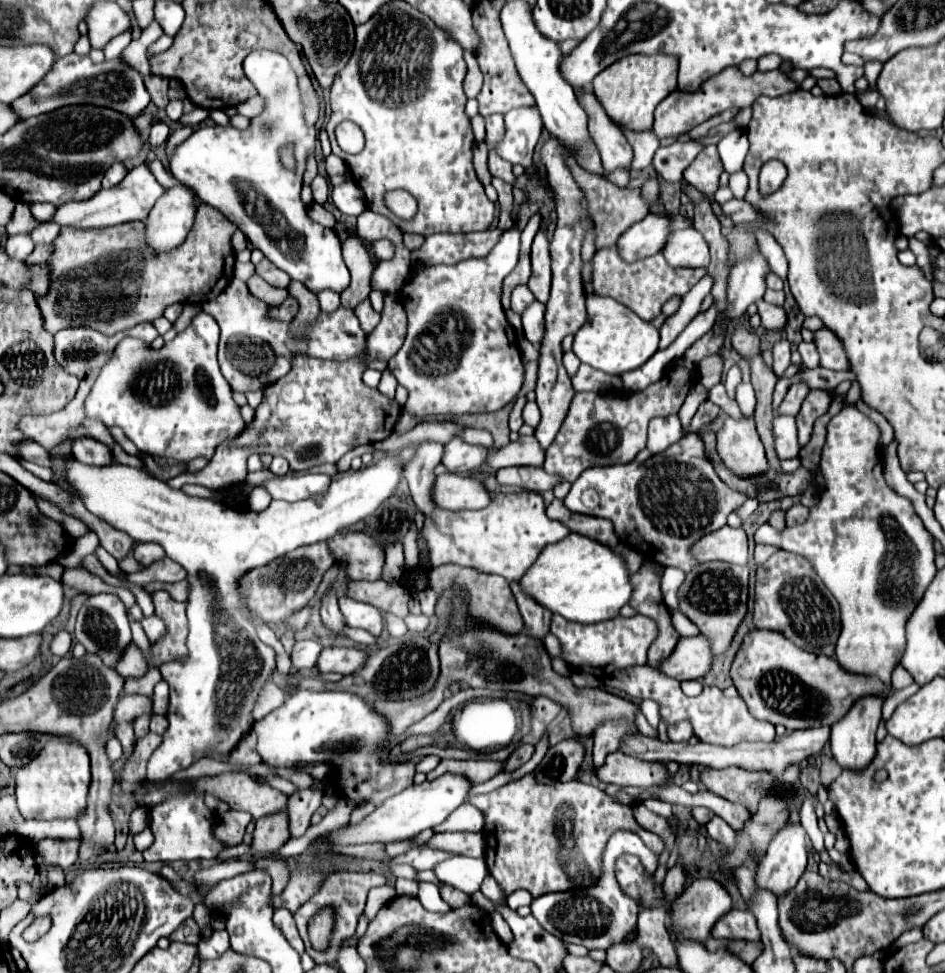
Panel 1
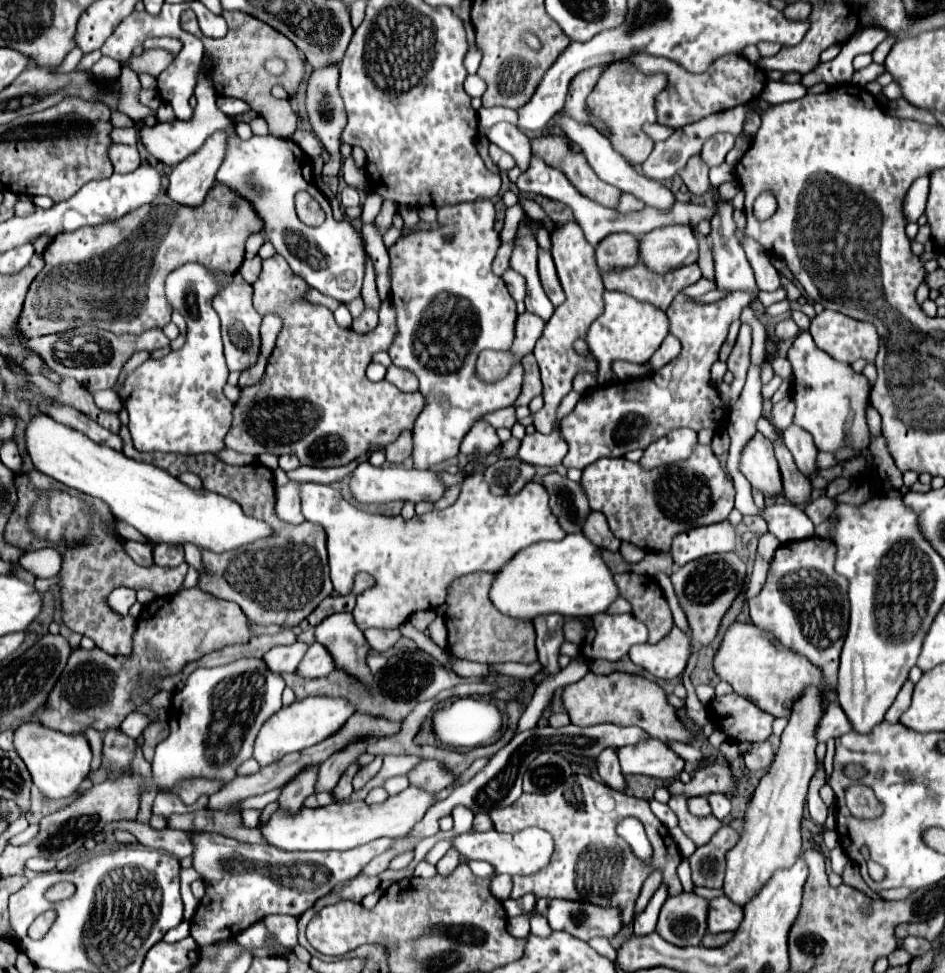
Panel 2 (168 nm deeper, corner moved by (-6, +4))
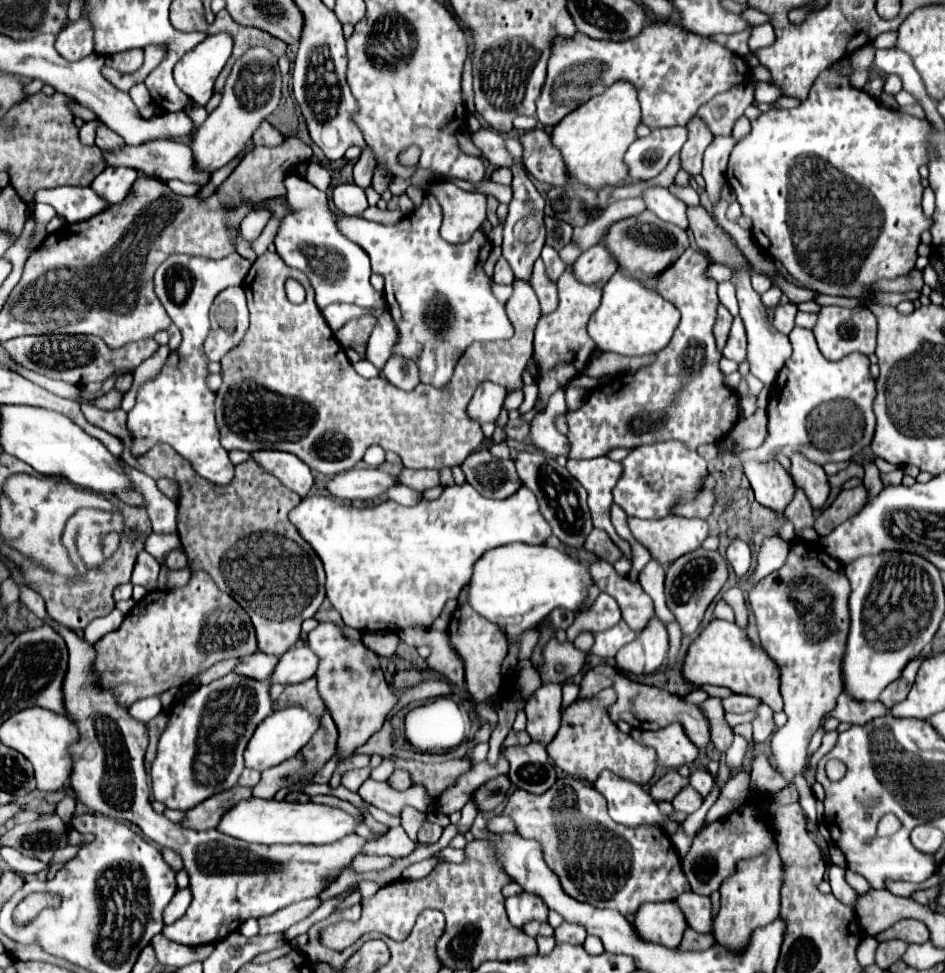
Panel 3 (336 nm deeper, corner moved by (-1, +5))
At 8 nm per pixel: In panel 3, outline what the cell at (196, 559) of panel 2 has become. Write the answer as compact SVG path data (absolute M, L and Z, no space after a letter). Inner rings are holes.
M119 460L119 464L123 466L125 474L129 476L135 492L139 492L143 496L145 510L149 514L149 520L153 524L153 530L155 532L163 532L163 534L175 532L177 530L177 520L175 520L177 504L157 490L155 480L143 476L143 472L139 472L139 470L123 464L123 460Z

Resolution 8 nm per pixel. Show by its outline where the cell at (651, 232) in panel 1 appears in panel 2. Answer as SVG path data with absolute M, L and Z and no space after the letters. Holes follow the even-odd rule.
M612 233L596 247L600 271L632 267L640 261L640 239L632 233Z

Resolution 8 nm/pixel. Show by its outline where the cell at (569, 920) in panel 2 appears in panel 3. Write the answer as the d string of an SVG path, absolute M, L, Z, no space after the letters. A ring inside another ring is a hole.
M563 922L559 928L555 928L555 942L557 944L583 944L587 932L579 924Z

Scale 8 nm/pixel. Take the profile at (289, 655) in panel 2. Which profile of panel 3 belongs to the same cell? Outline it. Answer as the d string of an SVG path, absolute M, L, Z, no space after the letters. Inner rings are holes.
M255 652L255 654L251 654L251 656L239 658L239 662L235 664L233 672L235 672L237 676L247 676L247 678L251 678L251 680L265 682L265 680L271 676L277 660L279 660L279 658L275 658L275 656L267 656L267 654L263 654L263 652Z

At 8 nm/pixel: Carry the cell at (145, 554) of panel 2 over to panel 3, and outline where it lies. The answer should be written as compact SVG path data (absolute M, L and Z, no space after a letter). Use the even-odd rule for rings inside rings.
M141 552L137 556L137 562L135 562L131 584L139 584L147 590L155 590L157 576L159 576L159 562L149 552Z

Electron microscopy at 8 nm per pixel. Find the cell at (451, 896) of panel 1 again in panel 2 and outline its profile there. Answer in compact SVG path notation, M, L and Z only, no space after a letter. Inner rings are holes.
M450 849L450 851L442 857L442 861L438 861L438 865L436 865L438 875L442 875L442 877L452 875L452 871L454 871L454 869L456 869L456 865L458 865L458 861L460 861L458 853L456 853L454 849Z

